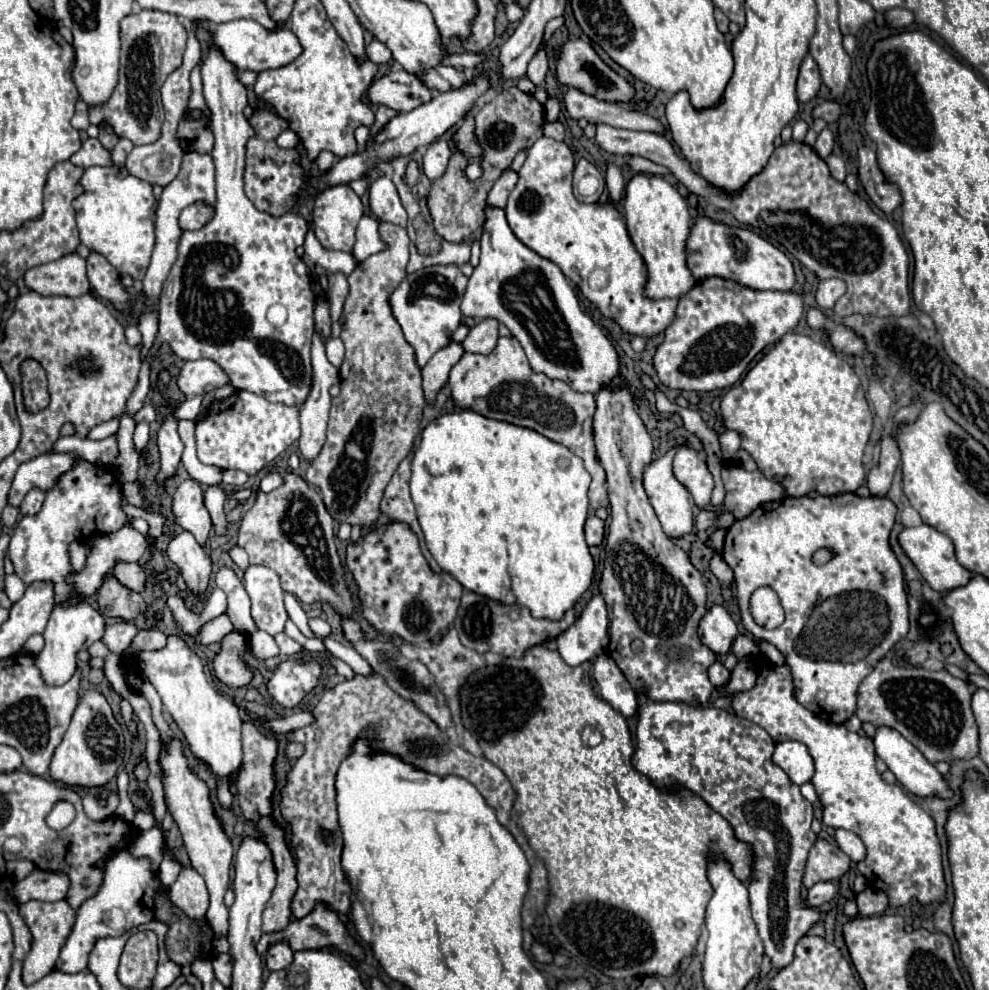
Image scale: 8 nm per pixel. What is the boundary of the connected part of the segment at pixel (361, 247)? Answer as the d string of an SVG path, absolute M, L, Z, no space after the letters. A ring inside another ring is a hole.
M364 216L358 222L358 228L356 228L356 244L354 244L352 256L358 262L362 262L368 256L378 254L378 252L382 252L386 248L388 248L388 244L378 234L378 222L372 216Z

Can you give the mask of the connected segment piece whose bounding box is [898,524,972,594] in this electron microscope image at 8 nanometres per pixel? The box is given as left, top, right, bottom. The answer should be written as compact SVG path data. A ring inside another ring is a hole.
M918 526L918 528L904 528L904 532L900 534L900 544L904 548L904 552L908 554L908 558L914 562L914 566L920 570L920 574L924 576L924 580L936 590L936 592L950 592L954 588L960 588L960 586L966 586L972 578L972 574L962 566L958 564L956 560L956 552L954 552L954 544L952 540L930 528L930 526Z

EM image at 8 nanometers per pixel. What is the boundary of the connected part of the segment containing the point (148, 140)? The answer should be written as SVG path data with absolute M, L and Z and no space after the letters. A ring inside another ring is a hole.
M142 10L140 14L130 14L120 22L120 40L122 40L122 58L120 58L120 80L110 96L100 106L90 108L90 124L110 124L116 136L128 138L134 146L152 144L162 134L162 122L164 122L164 106L160 100L160 86L164 84L166 76L174 72L182 64L182 54L186 48L186 28L178 22L174 14L166 12L154 12L154 10Z

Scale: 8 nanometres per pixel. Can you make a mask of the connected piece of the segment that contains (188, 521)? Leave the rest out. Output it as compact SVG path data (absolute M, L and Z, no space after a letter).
M188 478L178 486L172 500L172 514L176 526L192 532L200 546L206 544L212 530L212 520L202 500L202 486L196 480Z

